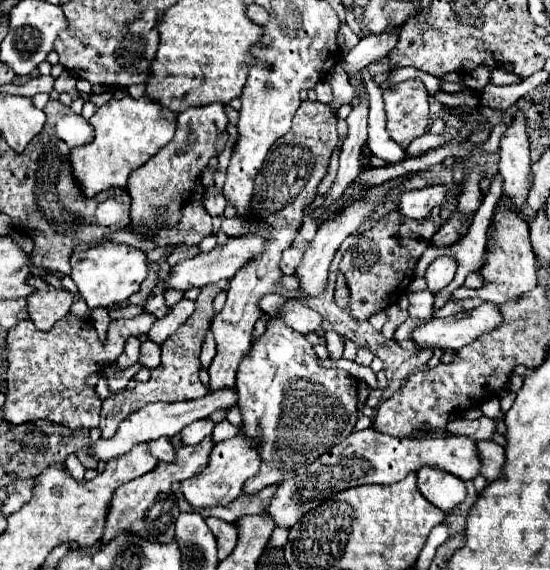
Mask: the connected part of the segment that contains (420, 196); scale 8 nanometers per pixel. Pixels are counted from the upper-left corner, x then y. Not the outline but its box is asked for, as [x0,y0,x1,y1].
[397,186,447,220]

